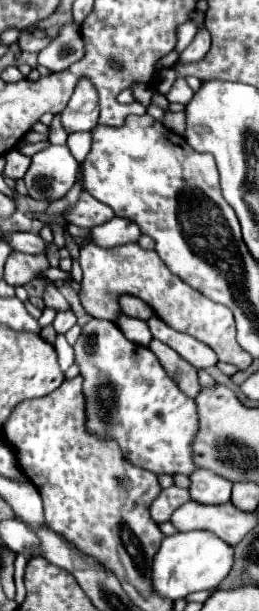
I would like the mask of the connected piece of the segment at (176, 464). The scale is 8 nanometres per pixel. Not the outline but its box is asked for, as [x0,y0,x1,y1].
[73,319,199,475]

